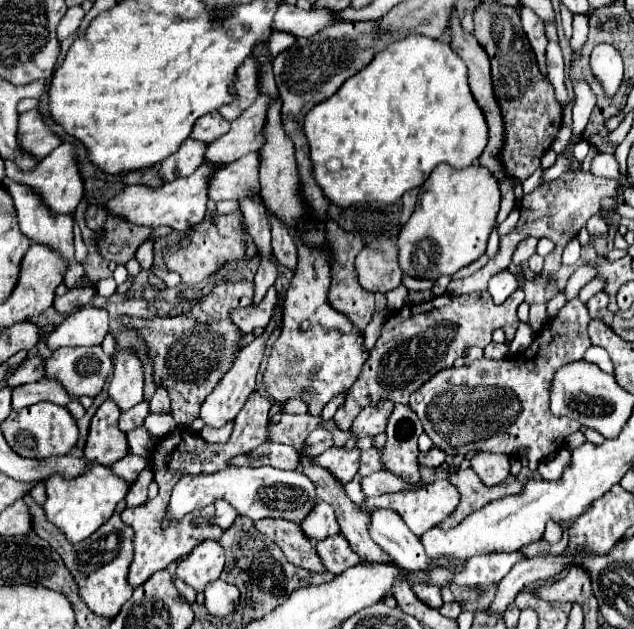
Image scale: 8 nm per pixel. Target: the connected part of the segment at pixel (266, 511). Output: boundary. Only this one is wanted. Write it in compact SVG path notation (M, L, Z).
M226 467L212 475L184 475L172 489L172 501L166 509L162 525L168 527L174 521L180 521L184 515L198 511L214 499L226 499L240 513L252 521L264 517L280 517L294 523L304 521L316 503L316 487L300 471L280 471L272 467Z

